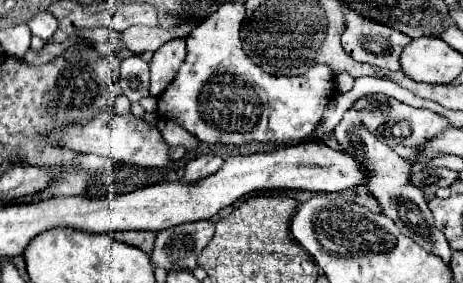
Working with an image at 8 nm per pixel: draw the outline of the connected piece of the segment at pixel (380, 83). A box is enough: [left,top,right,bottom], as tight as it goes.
[351,77,447,115]

